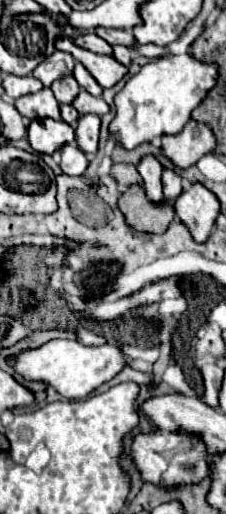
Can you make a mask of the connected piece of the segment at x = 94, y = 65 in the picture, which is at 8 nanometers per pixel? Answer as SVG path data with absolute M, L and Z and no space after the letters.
M60 39L56 43L56 49L60 51L66 51L70 53L76 61L80 61L88 71L90 75L98 81L100 87L114 87L124 75L126 75L126 67L122 63L118 63L112 55L98 55L98 53L92 53L88 49L80 49L74 45L72 39Z

